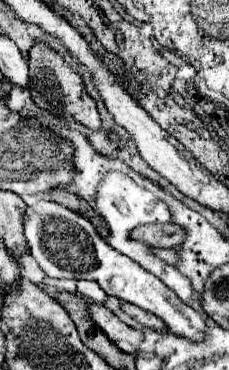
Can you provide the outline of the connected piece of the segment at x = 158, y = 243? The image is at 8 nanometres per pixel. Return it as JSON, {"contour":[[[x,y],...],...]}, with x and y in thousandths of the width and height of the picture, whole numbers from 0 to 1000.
{"contour":[[[760,603],[620,608],[620,614],[594,614],[568,630],[568,641],[638,657],[646,668],[777,668],[803,651],[803,624]]]}

